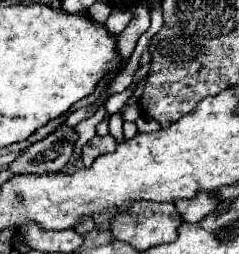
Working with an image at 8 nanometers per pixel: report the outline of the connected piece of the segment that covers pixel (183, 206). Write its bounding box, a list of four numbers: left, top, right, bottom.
[176,192,218,222]

